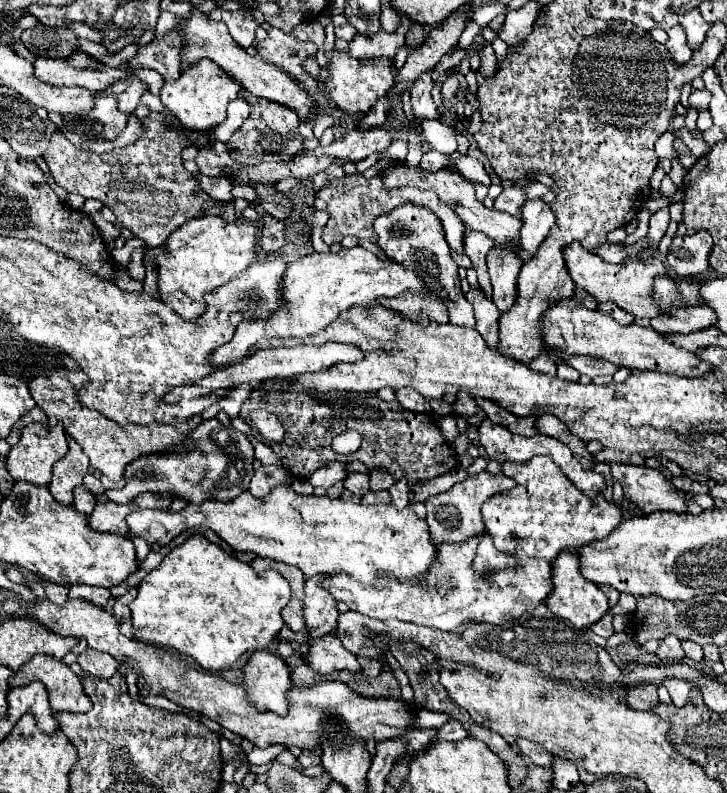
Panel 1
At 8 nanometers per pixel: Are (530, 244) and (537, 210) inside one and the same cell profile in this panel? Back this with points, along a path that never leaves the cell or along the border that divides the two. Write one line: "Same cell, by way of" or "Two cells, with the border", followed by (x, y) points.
Same cell, by way of (532, 225)

